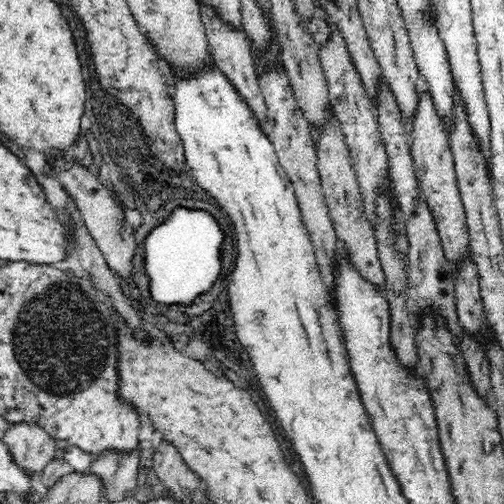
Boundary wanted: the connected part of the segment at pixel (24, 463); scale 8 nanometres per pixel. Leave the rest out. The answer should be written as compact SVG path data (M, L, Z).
M14 423L2 442L12 455L12 462L29 478L41 474L55 458L56 441L42 427L32 423Z

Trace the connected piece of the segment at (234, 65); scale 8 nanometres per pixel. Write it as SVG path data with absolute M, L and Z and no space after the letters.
M201 6L200 12L209 49L216 63L217 70L220 70L221 74L228 79L228 82L236 87L237 94L240 94L240 98L248 103L249 110L254 114L254 119L257 120L257 126L260 126L260 130L266 130L265 134L268 134L267 106L259 85L256 64L252 55L252 44L249 42L249 38L243 30L233 30L232 27L225 26L224 22L221 22L220 18L215 16L213 10Z

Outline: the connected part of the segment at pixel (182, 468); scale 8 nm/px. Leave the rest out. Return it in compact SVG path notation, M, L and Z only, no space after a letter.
M162 440L160 446L153 452L152 467L158 479L168 488L169 496L174 500L184 500L192 490L200 486L200 478L192 476L184 460L180 460L176 448L168 448L168 444L164 442Z

